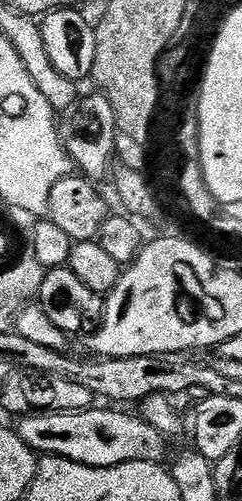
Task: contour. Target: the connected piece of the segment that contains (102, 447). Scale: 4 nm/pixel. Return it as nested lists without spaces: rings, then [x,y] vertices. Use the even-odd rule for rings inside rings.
[[[91,406],[83,412],[48,413],[46,416],[24,416],[17,421],[18,437],[36,454],[59,456],[84,466],[111,468],[124,462],[162,464],[166,456],[167,433],[156,430],[141,415],[129,416],[129,411],[114,406]]]

